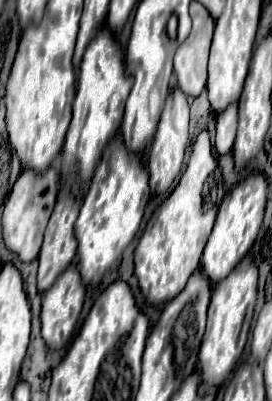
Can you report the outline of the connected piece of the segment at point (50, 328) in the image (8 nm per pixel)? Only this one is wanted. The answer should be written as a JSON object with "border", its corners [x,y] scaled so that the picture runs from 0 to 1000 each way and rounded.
{"border":[[[261,661],[158,741],[151,835],[180,870],[232,870],[283,815],[313,751],[313,711],[276,661]]]}

